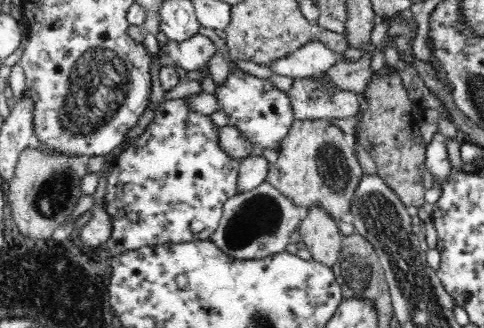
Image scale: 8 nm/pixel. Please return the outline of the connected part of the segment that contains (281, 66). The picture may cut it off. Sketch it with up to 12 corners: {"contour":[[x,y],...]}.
{"contour":[[312,39],[266,66],[276,75],[314,80],[333,98],[336,85],[324,72],[342,53]]}

